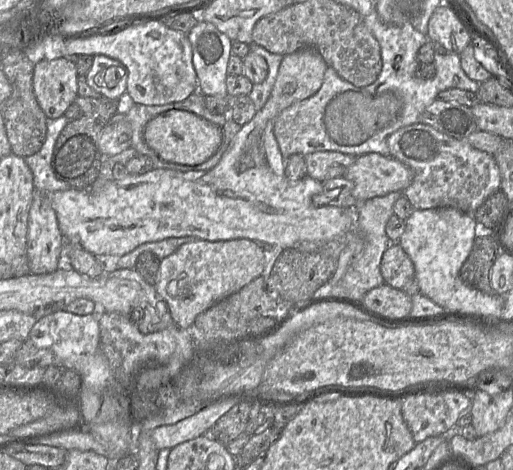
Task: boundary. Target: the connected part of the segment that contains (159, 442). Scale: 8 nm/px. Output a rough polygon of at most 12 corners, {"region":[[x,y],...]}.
{"region":[[223,397],[173,425],[151,429],[158,451],[209,432],[241,402]]}

